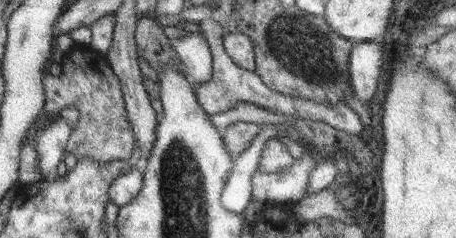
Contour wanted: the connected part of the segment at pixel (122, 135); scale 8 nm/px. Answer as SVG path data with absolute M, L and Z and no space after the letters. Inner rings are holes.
M90 45L80 46L78 52L75 52L74 48L67 52L67 58L62 59L63 74L59 77L47 73L47 65L51 61L53 59L50 57L45 61L46 67L42 83L43 89L45 89L46 105L43 106L42 113L37 117L35 127L42 128L50 118L55 117L62 109L75 107L79 111L79 117L68 140L66 154L73 154L78 159L87 157L102 163L127 162L133 156L136 143L126 114L119 76L109 66L106 56L93 50ZM71 59L79 67L77 79L73 81L75 87L69 85L69 79L73 79L73 77L69 77Z

